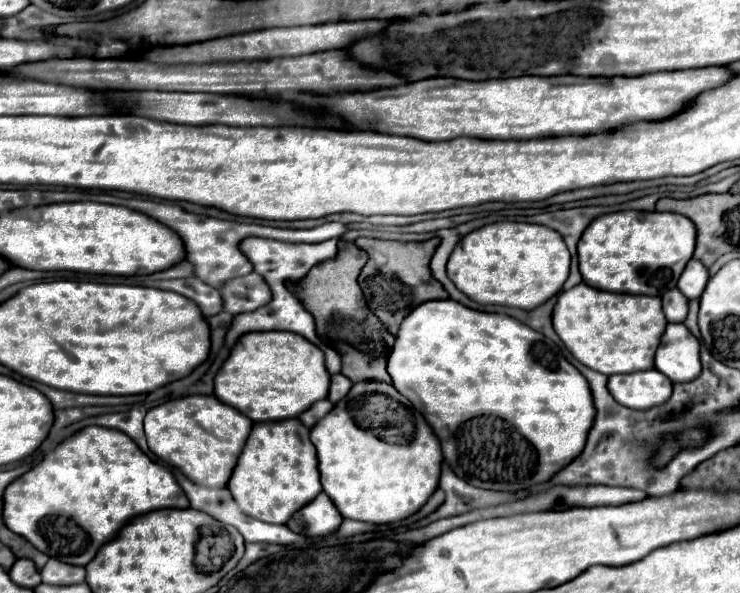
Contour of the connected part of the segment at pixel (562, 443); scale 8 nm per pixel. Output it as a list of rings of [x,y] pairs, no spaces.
[[[431,300],[421,306],[417,306],[401,324],[395,346],[387,360],[387,372],[393,378],[393,386],[397,392],[401,392],[429,422],[435,436],[441,440],[443,458],[453,468],[453,472],[469,482],[471,486],[485,488],[485,490],[499,490],[499,492],[517,492],[527,490],[535,484],[543,484],[551,480],[565,464],[575,460],[581,454],[581,448],[585,446],[589,428],[593,426],[593,398],[589,392],[589,384],[581,372],[565,360],[559,346],[545,338],[541,332],[531,330],[529,326],[521,324],[519,320],[507,316],[507,314],[489,314],[489,312],[477,312],[471,308],[465,308],[463,304],[457,304],[455,300]]]

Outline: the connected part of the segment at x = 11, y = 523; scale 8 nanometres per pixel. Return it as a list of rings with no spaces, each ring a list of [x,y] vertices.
[[[87,426],[71,438],[63,440],[35,468],[31,468],[27,474],[19,476],[5,488],[3,502],[3,522],[11,532],[29,540],[49,558],[75,566],[89,564],[97,550],[133,518],[157,508],[189,506],[189,500],[181,488],[177,494],[177,482],[165,466],[153,462],[147,454],[143,454],[127,434],[101,426]]]

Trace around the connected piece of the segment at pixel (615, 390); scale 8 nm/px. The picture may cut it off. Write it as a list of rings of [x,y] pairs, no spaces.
[[[645,370],[633,374],[615,374],[609,378],[607,388],[621,406],[631,410],[649,410],[669,400],[673,384],[661,372]]]

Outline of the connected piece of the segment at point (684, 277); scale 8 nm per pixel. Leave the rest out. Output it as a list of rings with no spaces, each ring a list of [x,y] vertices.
[[[689,260],[689,264],[685,266],[685,270],[677,282],[677,288],[685,294],[687,300],[695,300],[703,294],[707,282],[709,282],[707,268],[699,260]]]

